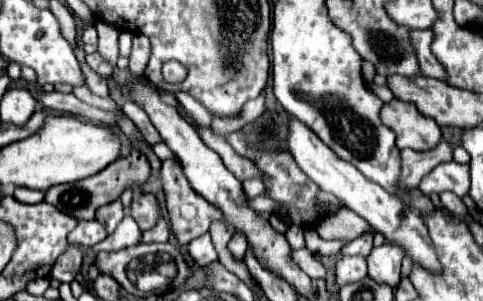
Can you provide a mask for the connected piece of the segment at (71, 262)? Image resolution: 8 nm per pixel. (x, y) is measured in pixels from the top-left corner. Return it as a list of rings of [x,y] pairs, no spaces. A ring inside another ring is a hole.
[[[68,245],[64,255],[56,261],[56,265],[52,269],[52,277],[58,279],[58,281],[70,283],[74,279],[76,271],[80,271],[80,265],[82,265],[82,251],[80,251],[80,247]]]

